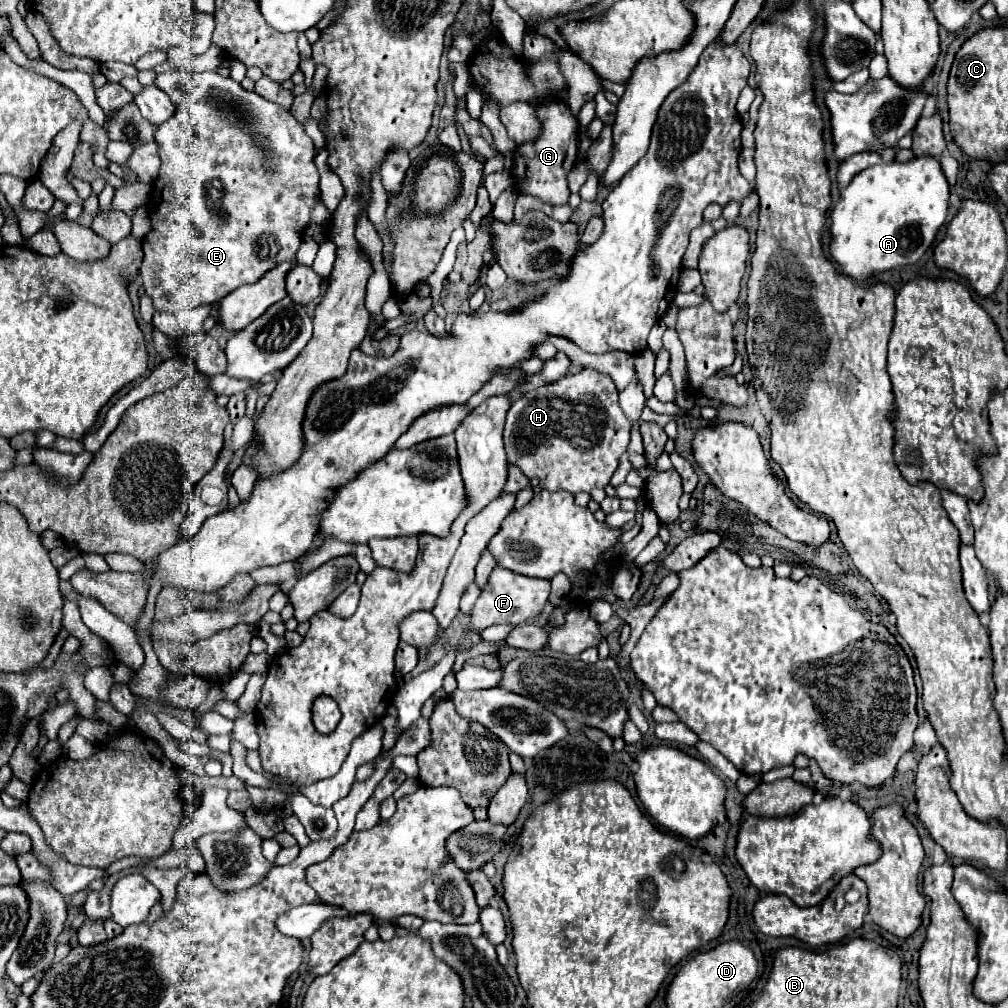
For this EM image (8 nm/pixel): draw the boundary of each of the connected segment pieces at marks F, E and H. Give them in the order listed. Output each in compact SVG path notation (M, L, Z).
M495 566L495 570L491 572L487 588L481 592L481 596L475 602L475 608L471 612L471 626L479 632L491 624L511 624L511 626L523 624L529 618L541 614L543 606L549 600L549 590L551 590L549 580L527 578L527 576L521 576L521 574L515 574L511 570Z
M179 70L159 74L155 84L169 94L169 98L175 104L175 114L161 124L155 132L155 140L159 144L159 158L161 158L161 174L153 184L153 192L149 196L149 218L151 218L151 232L143 240L143 264L141 264L141 278L143 278L143 288L151 296L155 310L163 312L177 312L183 308L195 308L201 304L211 304L219 302L225 298L229 292L243 284L253 284L257 282L265 272L275 268L277 264L285 260L295 260L297 248L301 246L303 232L309 222L325 224L331 218L331 212L323 206L323 202L315 202L315 194L319 192L319 172L313 164L313 140L305 134L303 126L291 116L289 110L281 108L279 104L267 102L263 96L257 96L253 90L243 90L239 82L235 82L231 76L225 78L217 72L195 72L191 76L183 76Z
M583 368L573 376L565 376L553 384L541 386L523 394L509 408L505 422L505 450L507 460L517 464L521 472L545 490L567 490L571 494L591 492L593 488L605 488L619 466L619 458L627 452L631 424L619 408L617 388L613 380L593 368Z

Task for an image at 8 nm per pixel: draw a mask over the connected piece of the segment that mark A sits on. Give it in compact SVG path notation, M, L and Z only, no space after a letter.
M917 156L907 162L889 162L875 164L859 172L853 182L841 192L841 200L831 210L831 256L841 264L845 274L867 280L875 272L885 272L897 266L915 264L925 250L933 244L937 230L943 226L949 212L949 196L951 188L947 176L937 158L933 156Z

